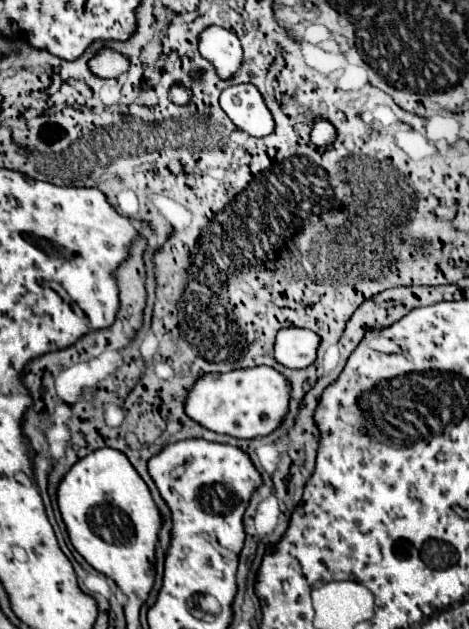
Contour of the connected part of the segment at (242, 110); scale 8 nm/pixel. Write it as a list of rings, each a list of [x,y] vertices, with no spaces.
[[[252,84],[228,86],[222,90],[220,106],[230,120],[250,136],[262,138],[274,130],[272,114],[264,104],[262,94]]]

